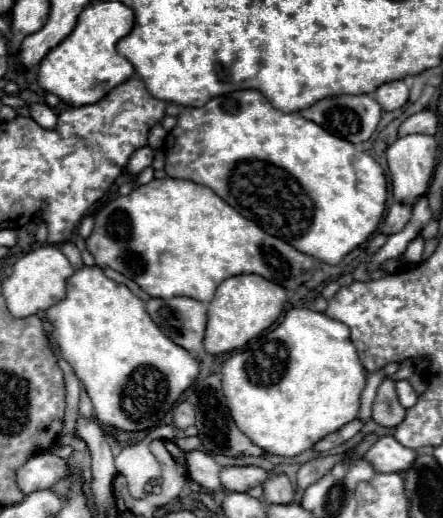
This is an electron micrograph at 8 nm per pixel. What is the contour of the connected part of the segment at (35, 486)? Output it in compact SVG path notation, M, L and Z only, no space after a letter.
M43 452L43 454L29 458L19 468L17 484L23 494L31 494L31 492L37 492L43 488L51 488L53 484L67 478L69 474L71 474L69 464L63 458L59 458L51 452Z

